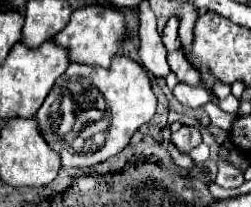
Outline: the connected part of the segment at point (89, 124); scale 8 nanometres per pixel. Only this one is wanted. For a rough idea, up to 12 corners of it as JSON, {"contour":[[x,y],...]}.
{"contour":[[71,63],[35,119],[63,167],[123,151],[157,107],[147,71]]}

